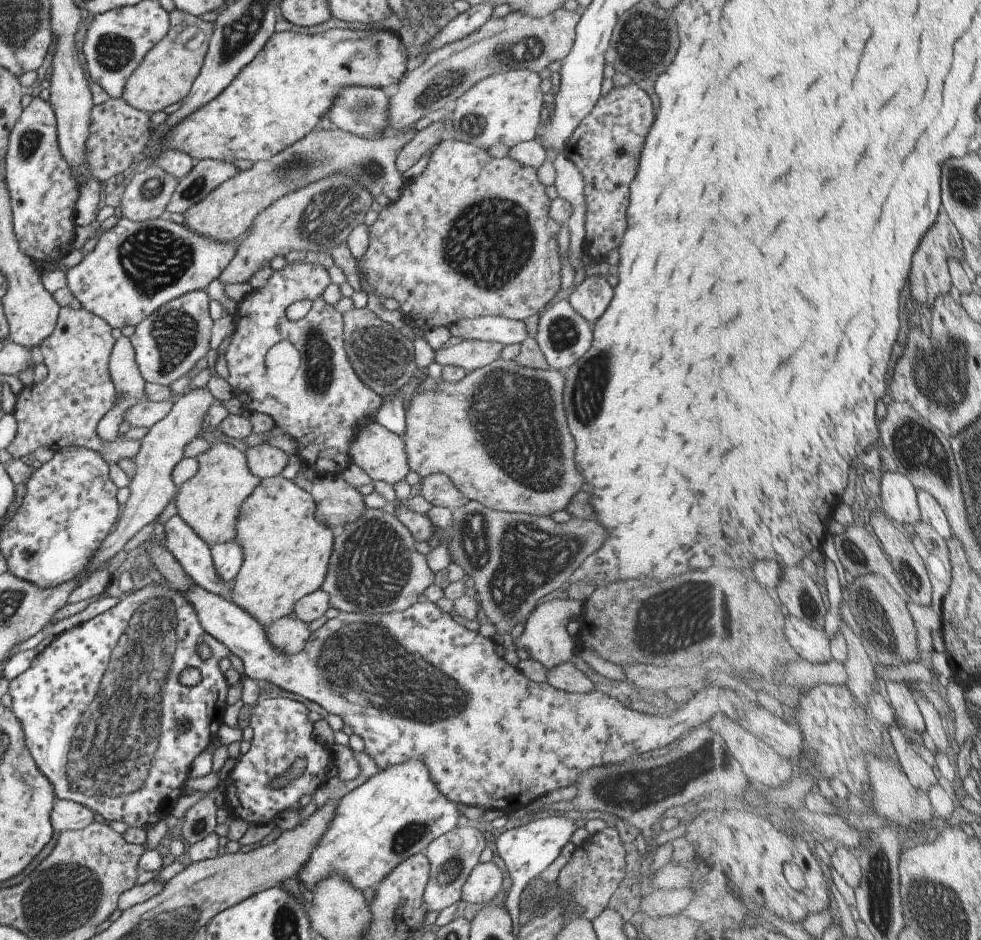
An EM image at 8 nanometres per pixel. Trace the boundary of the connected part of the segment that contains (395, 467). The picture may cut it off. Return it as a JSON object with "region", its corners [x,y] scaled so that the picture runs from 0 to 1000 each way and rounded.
{"region":[[[376,449],[363,461],[357,470],[354,483],[356,493],[368,498],[379,512],[401,516],[403,513],[412,511],[418,501],[409,465],[390,453],[386,453],[383,449]]]}

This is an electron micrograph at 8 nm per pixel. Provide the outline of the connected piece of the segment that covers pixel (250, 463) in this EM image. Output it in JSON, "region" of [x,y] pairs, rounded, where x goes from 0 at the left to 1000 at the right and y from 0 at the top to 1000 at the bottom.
{"region":[[[270,471],[252,477],[248,483],[254,502],[265,510],[284,505],[296,489],[291,481]]]}

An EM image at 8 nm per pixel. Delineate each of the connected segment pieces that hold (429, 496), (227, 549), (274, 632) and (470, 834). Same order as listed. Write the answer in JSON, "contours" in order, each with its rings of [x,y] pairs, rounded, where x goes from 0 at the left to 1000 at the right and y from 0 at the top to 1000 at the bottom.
{"contours":[[[[438,504],[429,511],[429,529],[439,538],[451,538],[462,543],[477,533],[454,504]]],[[[240,573],[229,579],[218,579],[214,581],[214,590],[221,613],[227,619],[235,620],[248,598],[246,581],[240,577]]],[[[295,656],[283,657],[280,662],[276,662],[269,668],[269,673],[274,685],[293,698],[303,696],[316,676],[310,662],[305,659],[297,660]]],[[[464,879],[460,883],[445,889],[433,900],[432,910],[437,918],[437,934],[431,945],[431,962],[435,970],[448,970],[452,966],[469,957],[470,945],[474,934],[478,932],[486,912],[494,899],[492,887],[482,880]]]]}

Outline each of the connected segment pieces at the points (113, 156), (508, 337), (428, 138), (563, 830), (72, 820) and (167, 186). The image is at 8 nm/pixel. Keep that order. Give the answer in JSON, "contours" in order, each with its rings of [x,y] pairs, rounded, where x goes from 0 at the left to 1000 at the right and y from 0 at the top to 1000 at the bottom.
{"contours":[[[[110,103],[103,111],[95,112],[91,119],[91,145],[87,149],[87,172],[93,187],[107,193],[127,183],[138,167],[144,167],[146,156],[158,135],[149,119],[134,115],[123,104]]],[[[498,335],[483,339],[466,340],[456,348],[458,357],[471,362],[509,364],[509,366],[529,366],[536,364],[535,345],[514,336]]],[[[448,128],[439,130],[434,136],[424,139],[421,147],[409,157],[407,164],[403,166],[403,179],[407,183],[413,183],[418,177],[421,177],[433,162],[437,162],[448,148],[455,146],[452,132]]],[[[575,868],[545,870],[545,872],[541,872],[541,874],[533,877],[533,879],[513,884],[506,893],[507,909],[513,915],[521,935],[522,943],[517,951],[516,962],[517,968],[523,977],[528,973],[527,960],[533,943],[568,913],[570,905],[580,896],[580,891],[587,882],[584,874],[584,872]]],[[[56,850],[50,866],[50,874],[54,883],[81,883],[90,881],[95,874],[96,864],[88,857],[83,857],[71,851]]],[[[158,174],[140,183],[134,187],[123,207],[123,231],[134,236],[167,231],[172,210],[182,193]]]]}

